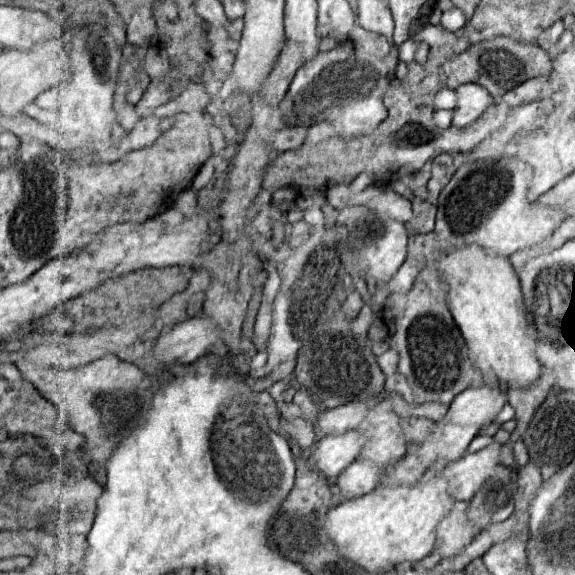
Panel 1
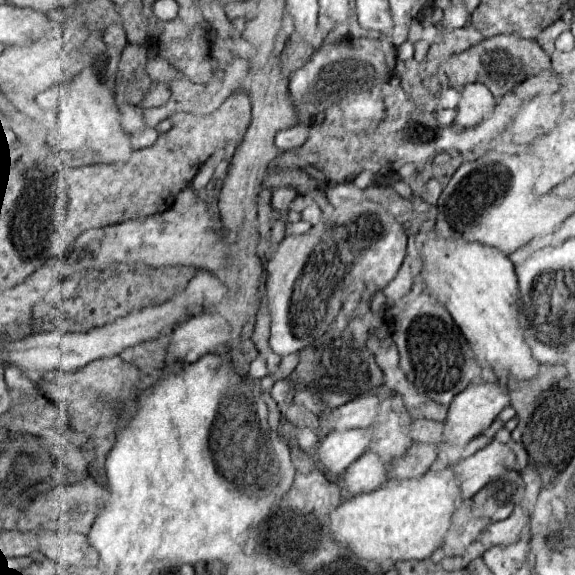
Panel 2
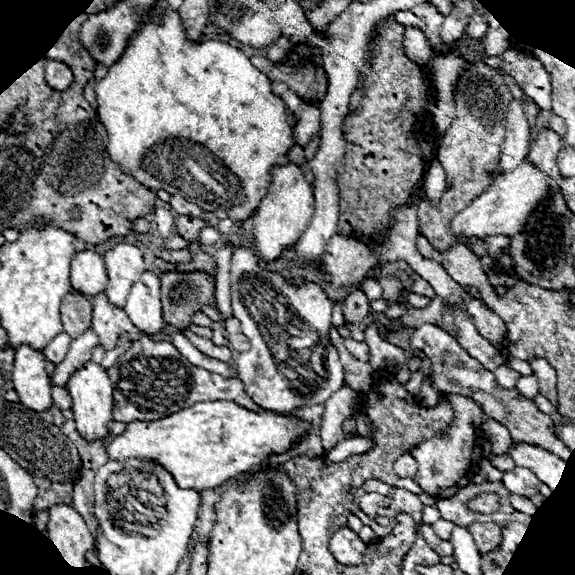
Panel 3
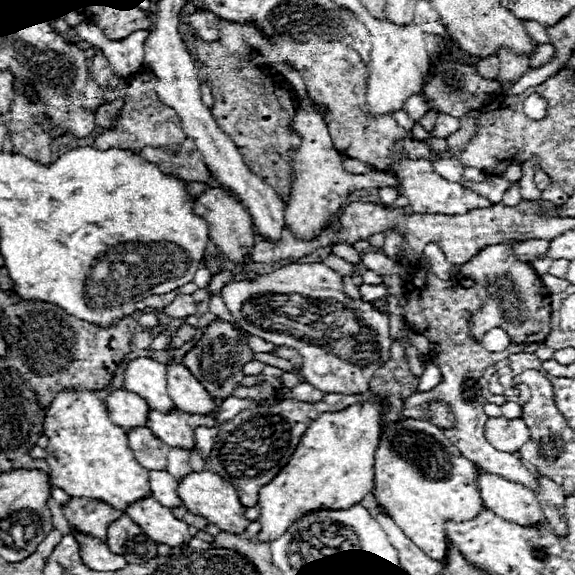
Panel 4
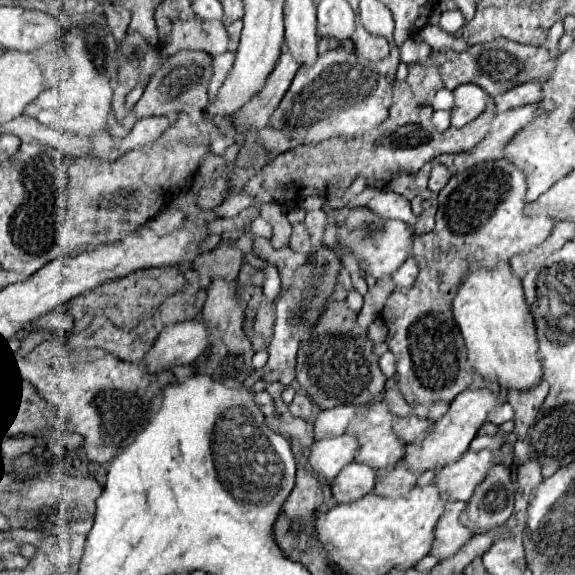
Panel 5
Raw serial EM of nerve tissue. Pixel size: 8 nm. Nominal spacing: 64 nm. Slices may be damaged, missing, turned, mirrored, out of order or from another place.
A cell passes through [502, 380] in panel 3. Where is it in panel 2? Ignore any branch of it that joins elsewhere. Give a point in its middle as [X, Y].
[239, 47]

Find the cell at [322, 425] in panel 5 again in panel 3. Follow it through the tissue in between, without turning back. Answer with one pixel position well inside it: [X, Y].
[143, 306]

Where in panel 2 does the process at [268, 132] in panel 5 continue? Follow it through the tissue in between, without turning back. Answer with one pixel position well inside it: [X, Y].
[290, 139]

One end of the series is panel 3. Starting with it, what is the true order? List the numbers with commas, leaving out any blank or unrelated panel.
3, 4, 2, 1, 5

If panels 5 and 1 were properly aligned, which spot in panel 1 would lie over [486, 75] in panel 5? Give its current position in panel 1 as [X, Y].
[486, 75]

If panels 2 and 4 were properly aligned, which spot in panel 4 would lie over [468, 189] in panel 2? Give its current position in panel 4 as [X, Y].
[422, 443]

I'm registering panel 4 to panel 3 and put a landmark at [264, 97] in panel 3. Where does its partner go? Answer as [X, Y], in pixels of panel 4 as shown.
[139, 165]

